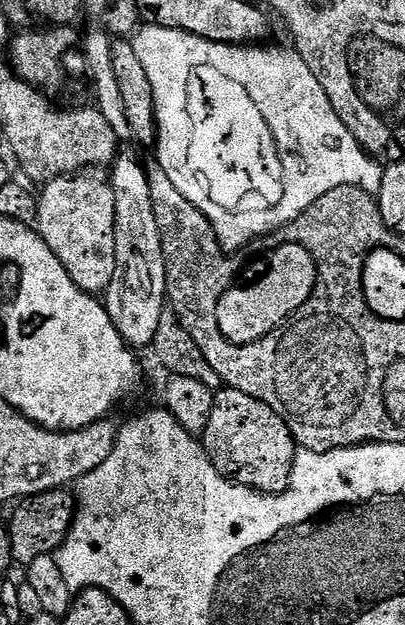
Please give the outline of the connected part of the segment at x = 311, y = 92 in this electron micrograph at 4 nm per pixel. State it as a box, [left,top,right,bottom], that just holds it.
[131,25,384,216]

